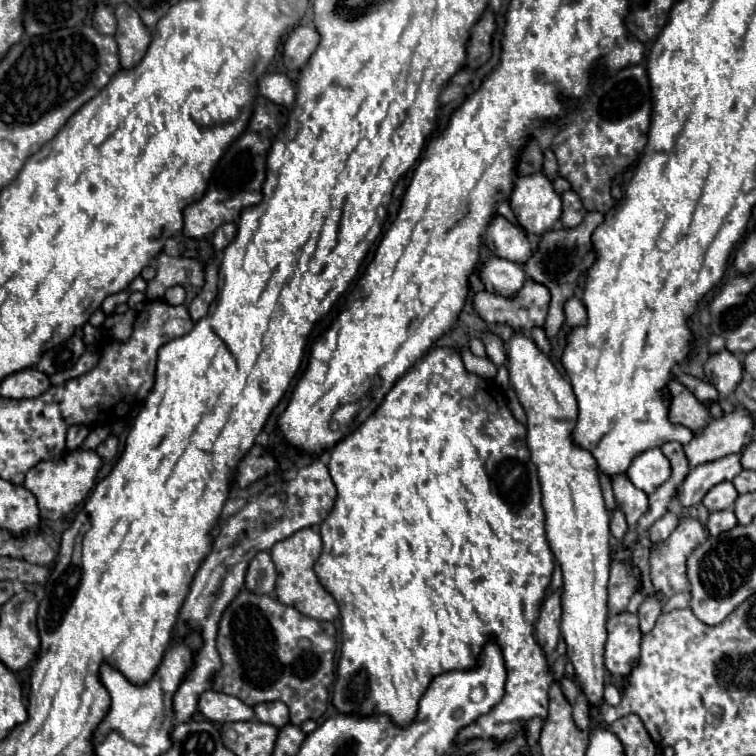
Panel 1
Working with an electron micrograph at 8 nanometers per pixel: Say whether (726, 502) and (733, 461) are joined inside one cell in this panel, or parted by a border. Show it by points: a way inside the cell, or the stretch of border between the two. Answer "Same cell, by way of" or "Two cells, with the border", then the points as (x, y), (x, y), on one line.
Two cells, with the border (701, 502), (710, 491), (710, 488), (725, 481), (732, 481)

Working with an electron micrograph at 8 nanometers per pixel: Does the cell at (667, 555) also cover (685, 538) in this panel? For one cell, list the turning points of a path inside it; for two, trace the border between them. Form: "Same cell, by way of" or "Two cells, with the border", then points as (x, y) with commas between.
Same cell, by way of (675, 546)

